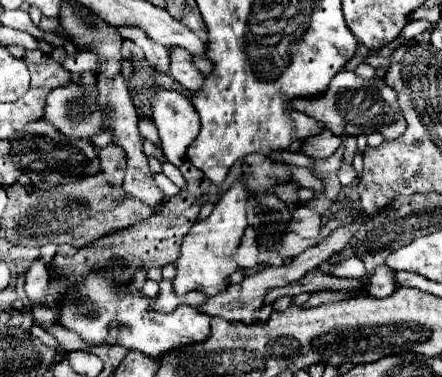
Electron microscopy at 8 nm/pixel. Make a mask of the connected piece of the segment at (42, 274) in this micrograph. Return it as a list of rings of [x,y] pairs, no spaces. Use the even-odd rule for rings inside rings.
[[[36,260],[26,274],[26,296],[30,300],[44,302],[48,290],[48,266],[42,260]]]

